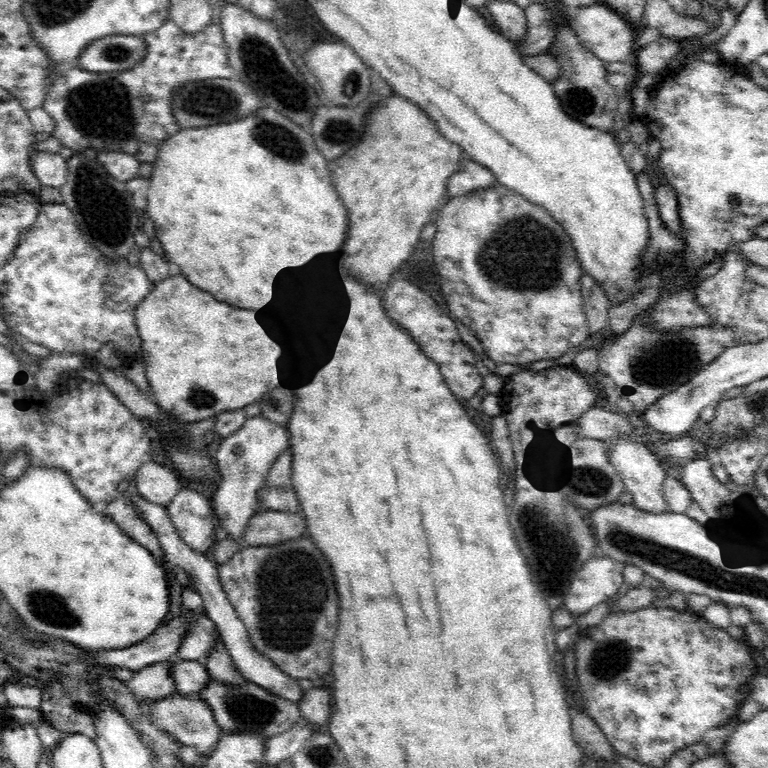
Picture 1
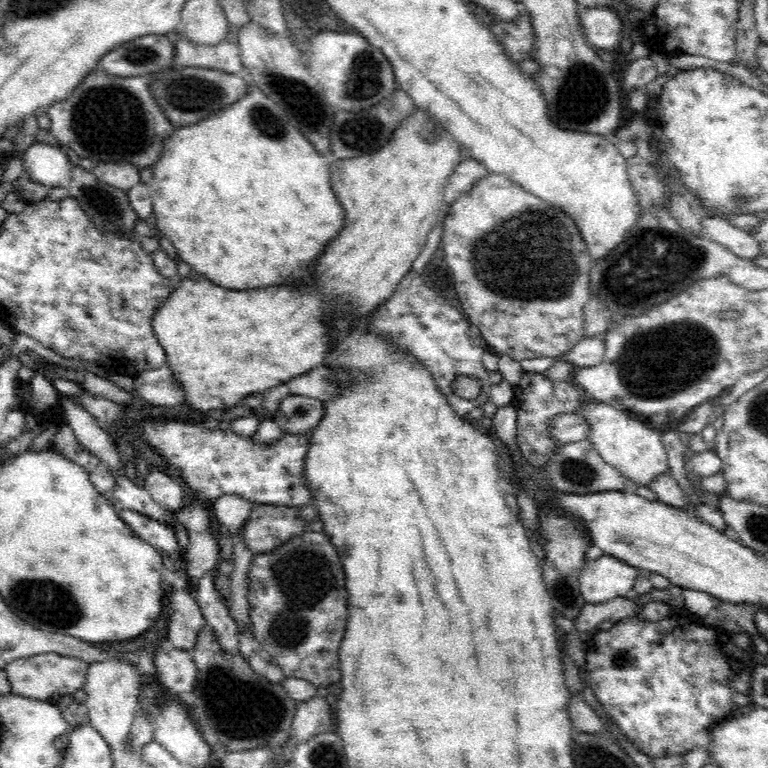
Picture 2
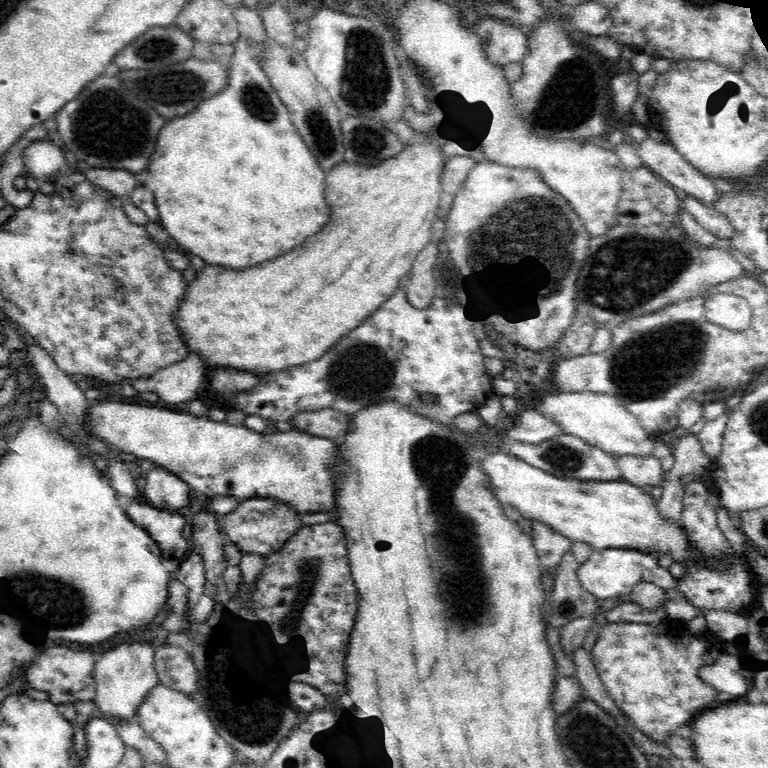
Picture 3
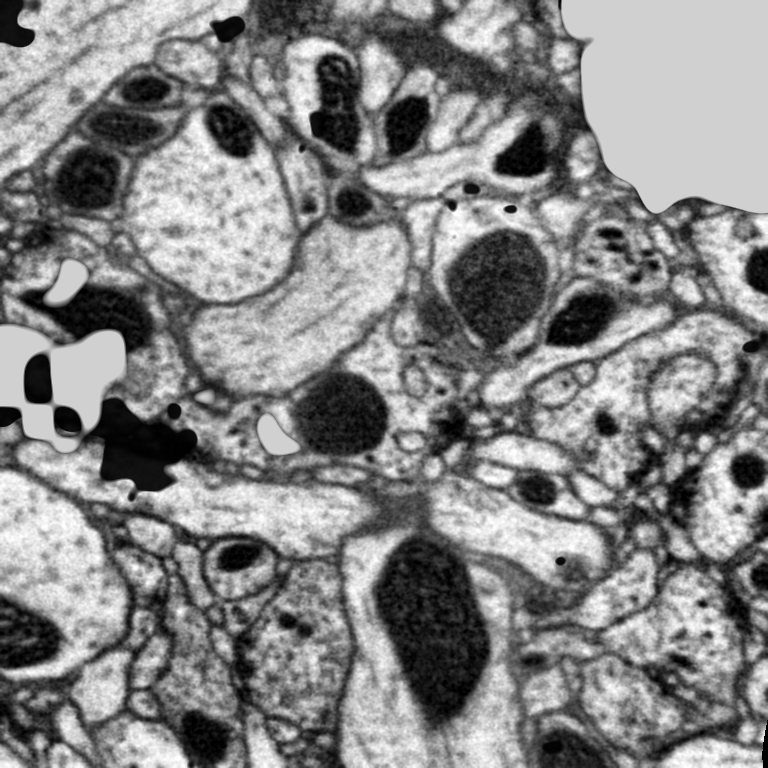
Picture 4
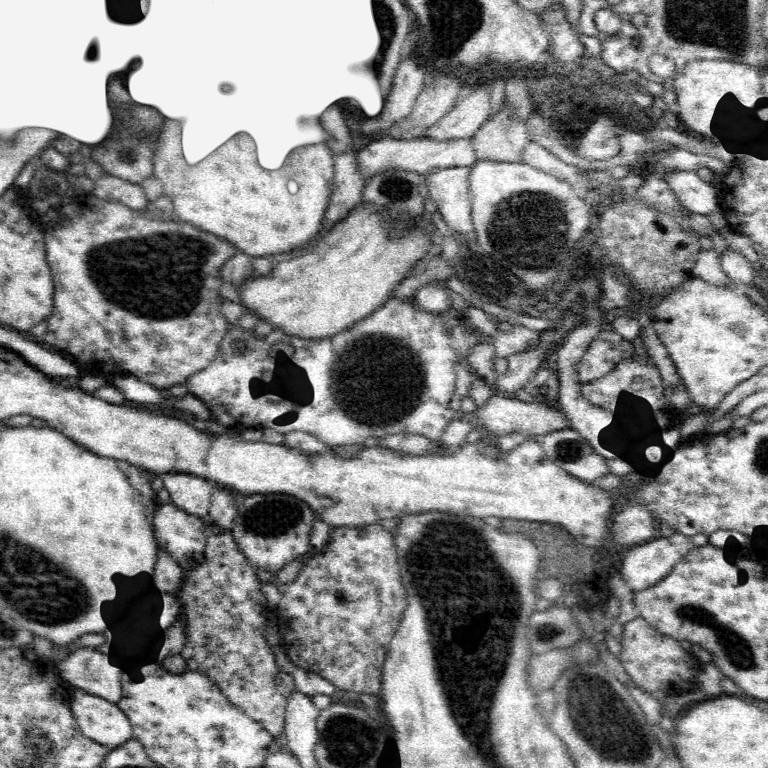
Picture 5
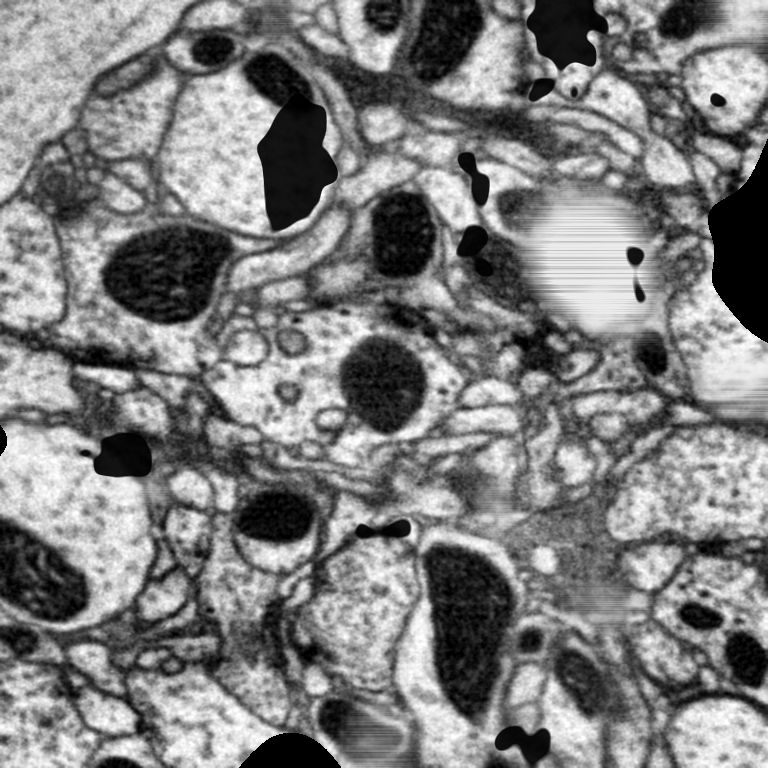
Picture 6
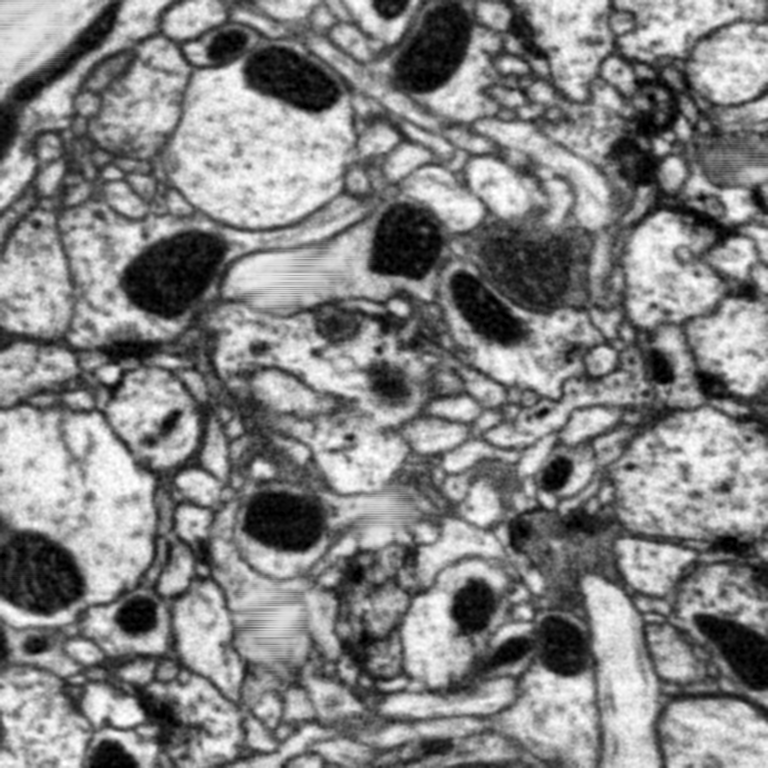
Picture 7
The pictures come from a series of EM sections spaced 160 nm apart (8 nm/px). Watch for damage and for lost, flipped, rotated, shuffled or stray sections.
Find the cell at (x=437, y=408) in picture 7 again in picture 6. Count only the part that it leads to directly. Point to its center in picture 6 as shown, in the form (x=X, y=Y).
(x=490, y=391)

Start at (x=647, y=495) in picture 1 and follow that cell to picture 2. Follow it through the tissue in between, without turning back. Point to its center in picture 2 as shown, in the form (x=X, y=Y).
(x=637, y=451)

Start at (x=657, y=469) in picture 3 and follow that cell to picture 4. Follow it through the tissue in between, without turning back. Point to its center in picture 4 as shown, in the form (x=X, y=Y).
(x=594, y=493)

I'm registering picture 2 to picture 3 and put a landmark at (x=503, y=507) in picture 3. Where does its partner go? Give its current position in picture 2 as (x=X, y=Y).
(x=508, y=511)

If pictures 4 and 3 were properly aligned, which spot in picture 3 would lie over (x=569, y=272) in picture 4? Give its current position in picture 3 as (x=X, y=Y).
(x=596, y=232)

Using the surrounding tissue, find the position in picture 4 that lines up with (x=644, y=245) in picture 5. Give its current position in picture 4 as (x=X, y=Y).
(x=612, y=280)

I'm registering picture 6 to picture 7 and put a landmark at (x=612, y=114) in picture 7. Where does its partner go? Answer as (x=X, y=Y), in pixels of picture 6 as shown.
(x=612, y=114)

